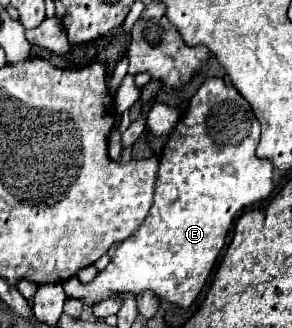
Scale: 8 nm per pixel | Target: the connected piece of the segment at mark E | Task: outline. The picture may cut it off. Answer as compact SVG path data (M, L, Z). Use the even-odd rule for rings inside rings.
M210 77L200 85L164 145L148 215L130 239L118 245L108 267L94 281L82 283L76 275L66 279L62 283L66 297L96 305L118 293L138 295L142 291L154 291L160 299L180 307L190 307L196 301L226 245L234 217L248 205L268 199L274 191L270 163L262 163L256 157L260 125L252 109L244 111L246 107L244 97L222 79ZM218 111L230 111L234 115L218 115ZM244 121L250 129L236 133L228 141L220 139L226 137L222 135L226 129L236 123L244 125Z

